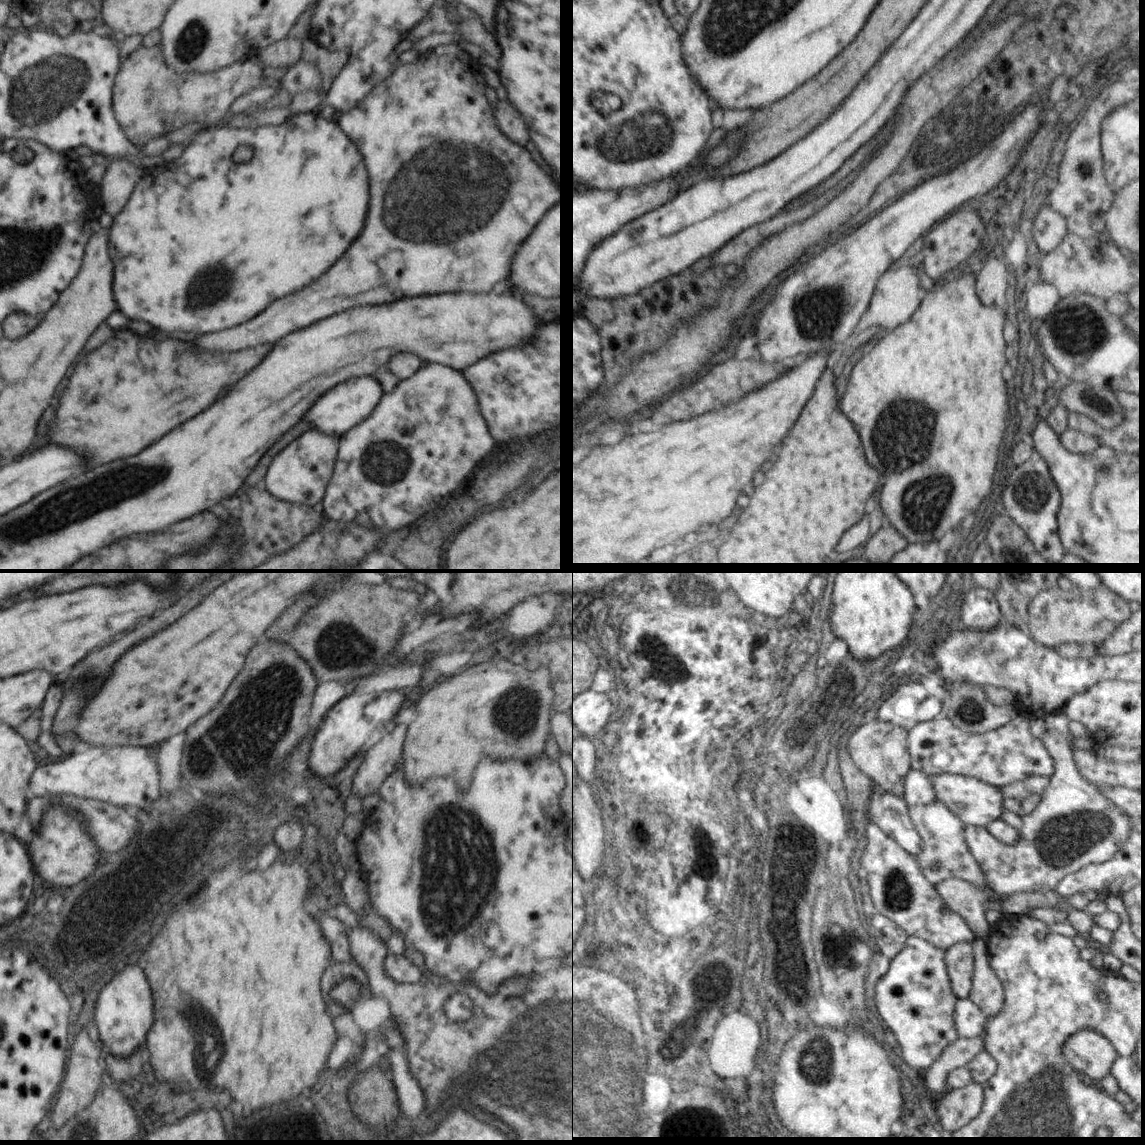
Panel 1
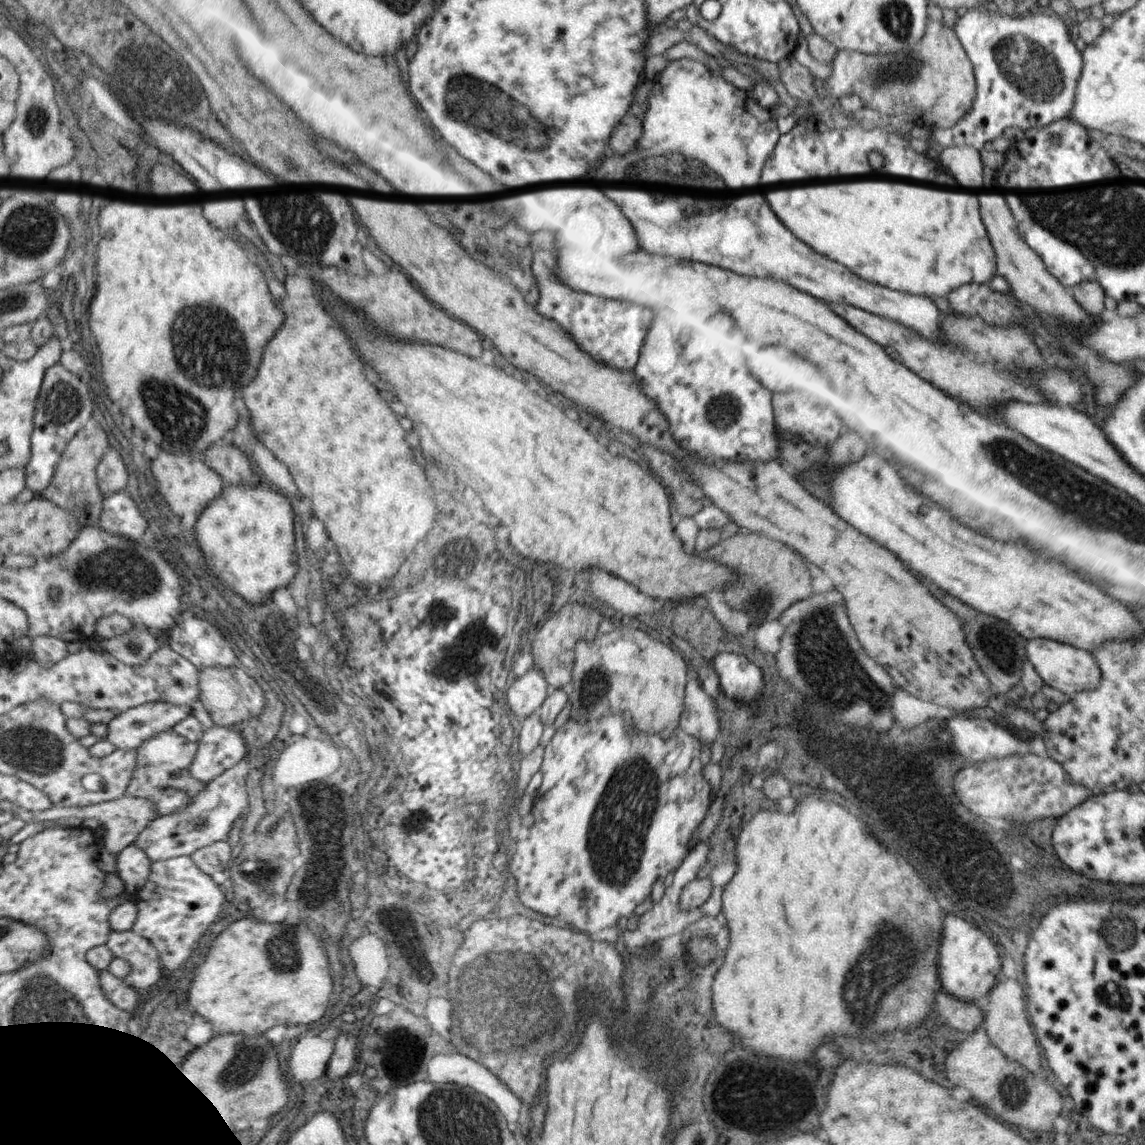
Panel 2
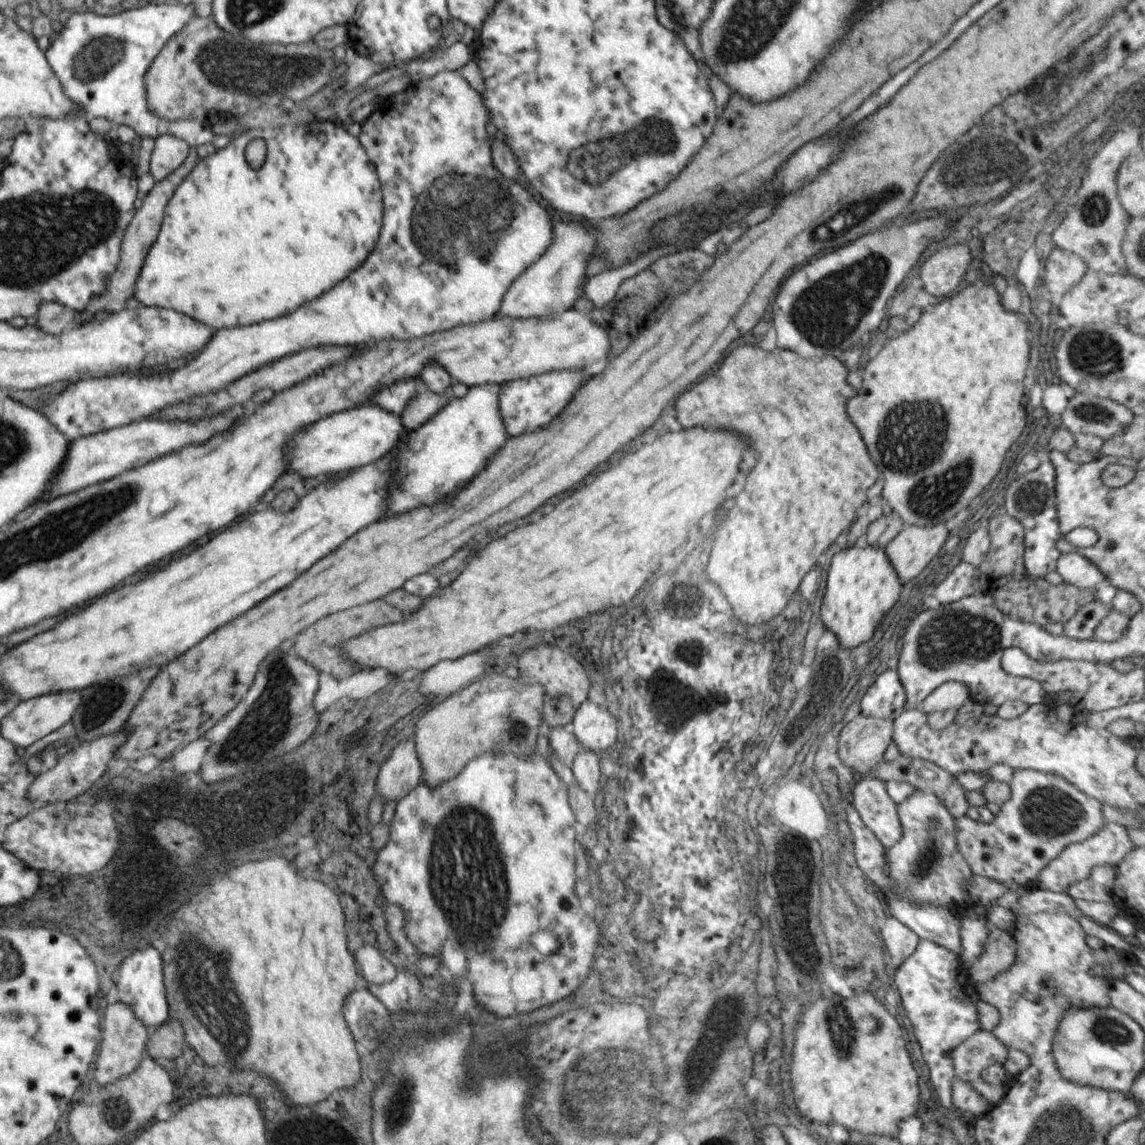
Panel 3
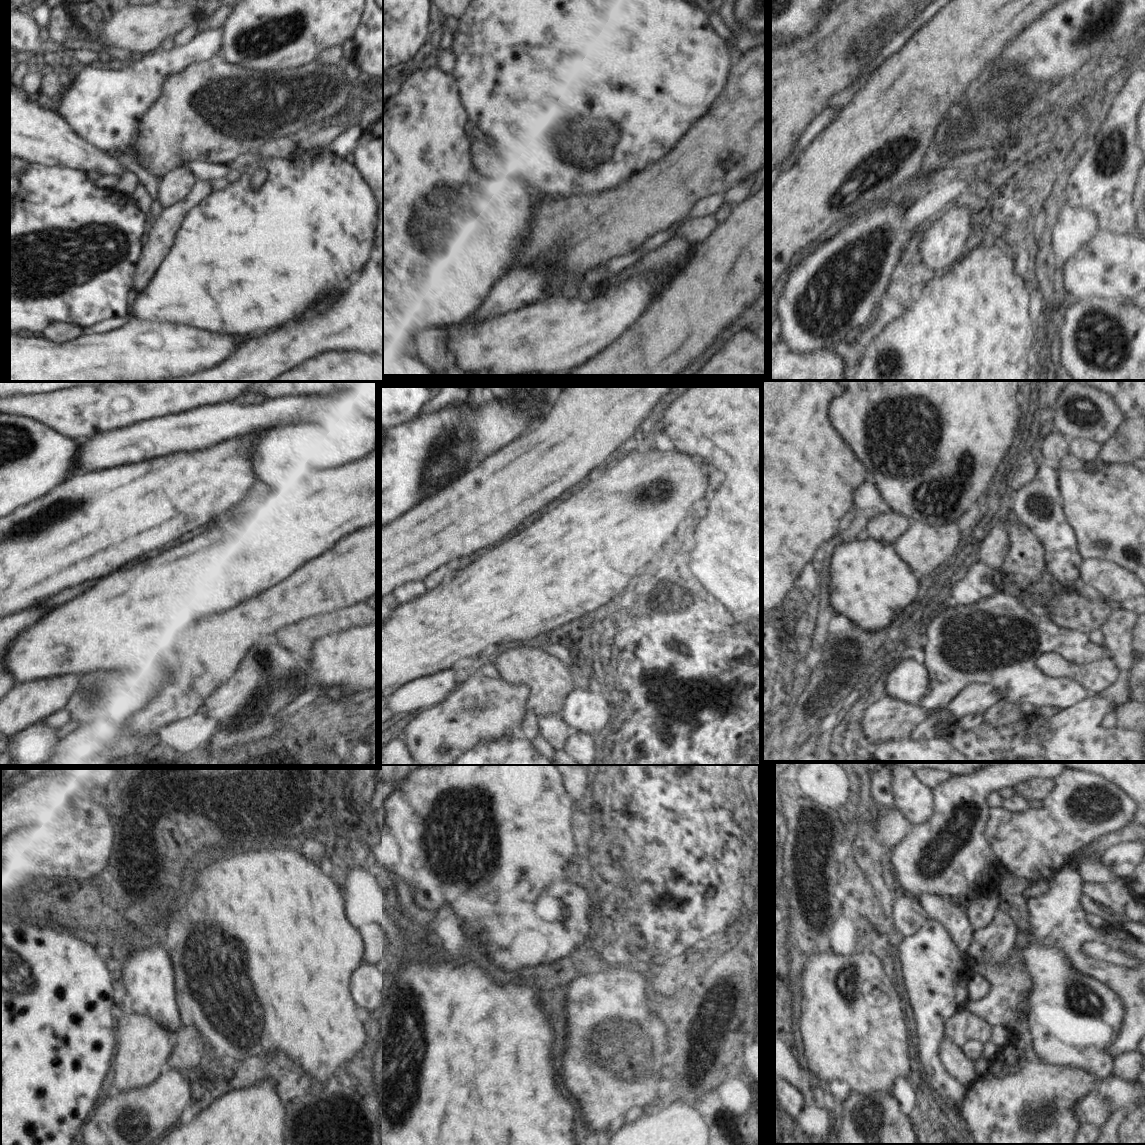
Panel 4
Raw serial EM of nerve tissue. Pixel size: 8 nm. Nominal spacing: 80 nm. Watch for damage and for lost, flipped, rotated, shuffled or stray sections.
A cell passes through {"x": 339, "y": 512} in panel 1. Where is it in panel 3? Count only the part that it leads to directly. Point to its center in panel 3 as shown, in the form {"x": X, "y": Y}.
{"x": 444, "y": 456}

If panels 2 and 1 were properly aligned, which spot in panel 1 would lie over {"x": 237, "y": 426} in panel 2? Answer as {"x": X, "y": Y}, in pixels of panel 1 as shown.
{"x": 879, "y": 501}

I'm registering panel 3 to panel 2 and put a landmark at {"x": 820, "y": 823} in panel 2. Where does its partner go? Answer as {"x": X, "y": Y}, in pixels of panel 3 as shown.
{"x": 260, "y": 890}

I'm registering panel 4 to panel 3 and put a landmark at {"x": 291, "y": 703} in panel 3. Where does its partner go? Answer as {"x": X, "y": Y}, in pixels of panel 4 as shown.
{"x": 276, "y": 699}

